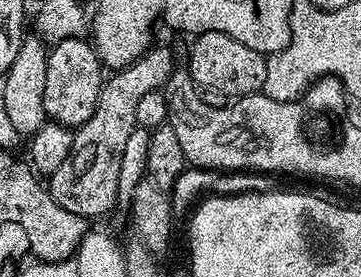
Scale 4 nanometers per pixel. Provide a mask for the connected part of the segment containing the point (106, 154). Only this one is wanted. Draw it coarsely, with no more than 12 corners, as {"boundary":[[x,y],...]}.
{"boundary":[[152,45],[113,70],[50,176],[70,213],[117,206],[126,141],[142,96],[178,63]]}

